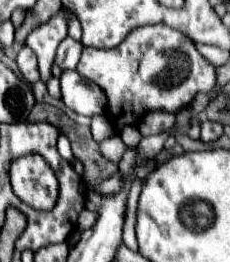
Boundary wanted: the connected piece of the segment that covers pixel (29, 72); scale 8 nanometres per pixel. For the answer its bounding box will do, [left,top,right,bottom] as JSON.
[16,46,40,84]

